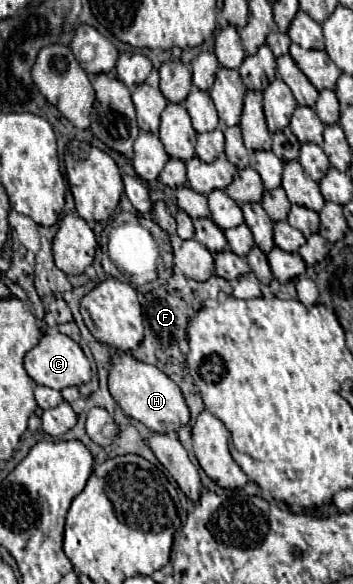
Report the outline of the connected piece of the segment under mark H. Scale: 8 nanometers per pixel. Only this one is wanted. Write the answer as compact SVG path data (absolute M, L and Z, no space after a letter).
M129 351L111 355L109 369L109 393L125 415L141 421L153 433L169 433L189 421L189 409L181 395L179 385L151 363L141 363Z

